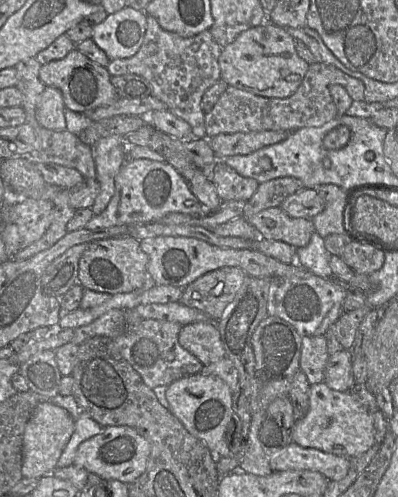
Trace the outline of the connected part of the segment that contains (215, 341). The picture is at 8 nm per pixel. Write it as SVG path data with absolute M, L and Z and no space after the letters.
M213 321L183 325L178 334L179 344L195 356L203 366L226 356L220 333Z

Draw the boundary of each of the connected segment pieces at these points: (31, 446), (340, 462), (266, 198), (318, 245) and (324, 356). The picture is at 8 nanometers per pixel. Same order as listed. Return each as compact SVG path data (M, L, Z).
M50 401L40 403L26 425L22 446L22 476L40 479L53 475L63 450L69 442L75 426L75 419L62 407Z
M290 442L270 459L273 472L287 470L311 470L321 473L329 481L343 479L350 468L350 459L323 452L315 448L302 447Z
M282 177L260 183L246 202L243 218L249 220L253 215L268 208L280 207L290 195L304 189L303 182L293 177Z
M316 231L307 246L296 249L296 263L324 279L333 277L329 264L330 257L331 254L325 248L324 239Z
M324 335L302 337L300 370L305 373L310 385L324 381L329 357Z

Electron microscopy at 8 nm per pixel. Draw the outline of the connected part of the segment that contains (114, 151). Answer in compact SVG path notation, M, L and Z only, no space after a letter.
M112 135L101 138L92 147L96 167L96 179L100 191L91 210L99 215L108 205L115 192L115 178L128 160L128 144L125 137Z

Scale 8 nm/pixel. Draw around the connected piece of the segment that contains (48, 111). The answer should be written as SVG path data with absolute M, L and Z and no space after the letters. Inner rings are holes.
M46 86L37 102L36 117L42 127L54 131L64 131L66 130L65 109L61 91Z

